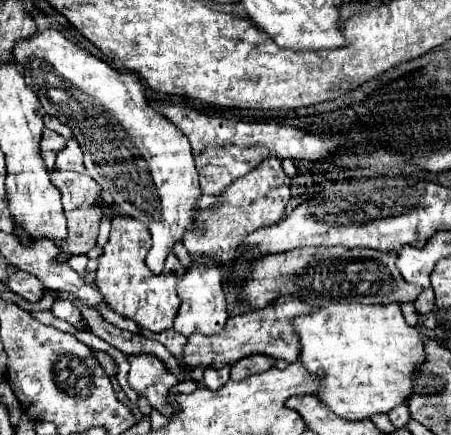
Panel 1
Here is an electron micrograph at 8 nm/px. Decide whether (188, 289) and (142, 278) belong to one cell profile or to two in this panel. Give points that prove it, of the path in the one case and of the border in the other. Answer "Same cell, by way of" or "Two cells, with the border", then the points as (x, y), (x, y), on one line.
Two cells, with the border (172, 329), (181, 305), (177, 286), (185, 275), (186, 269)

